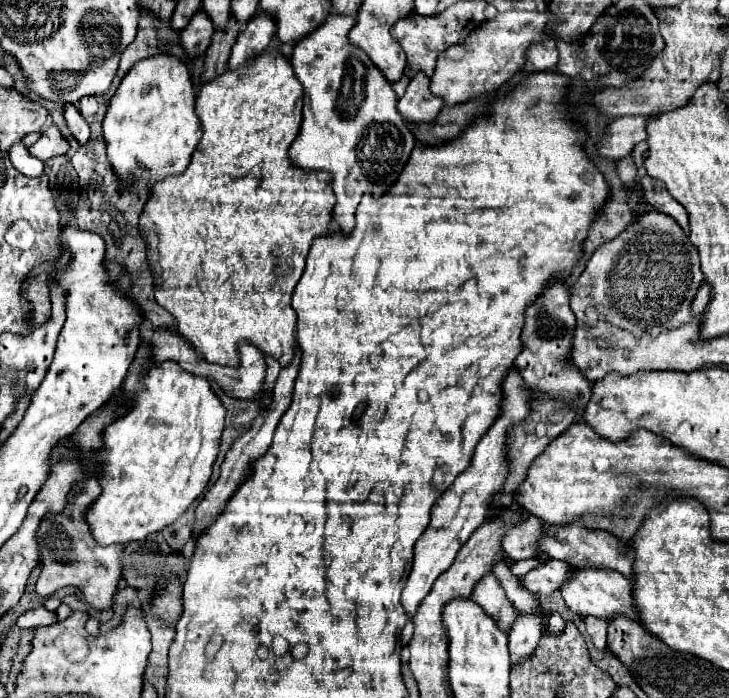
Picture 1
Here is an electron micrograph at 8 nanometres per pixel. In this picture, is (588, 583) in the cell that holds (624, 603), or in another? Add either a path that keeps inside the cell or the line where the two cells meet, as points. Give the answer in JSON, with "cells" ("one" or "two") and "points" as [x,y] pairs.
{"cells":"one","points":[[625,602],[607,583]]}

